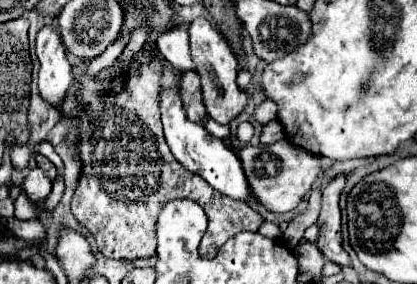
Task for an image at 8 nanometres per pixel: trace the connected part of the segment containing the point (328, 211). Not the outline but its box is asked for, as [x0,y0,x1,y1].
[316,175,350,267]

